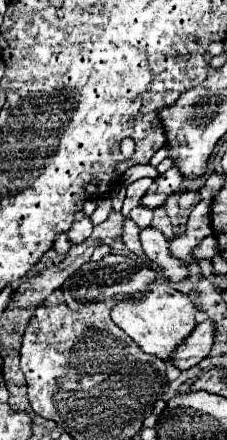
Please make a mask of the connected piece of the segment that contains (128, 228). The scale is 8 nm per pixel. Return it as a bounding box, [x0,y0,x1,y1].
[123,218,151,266]

